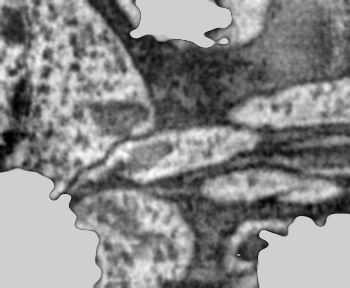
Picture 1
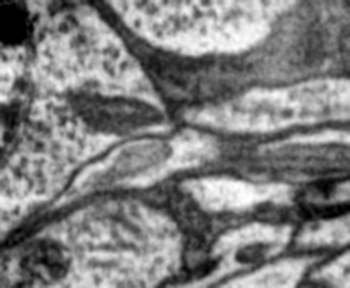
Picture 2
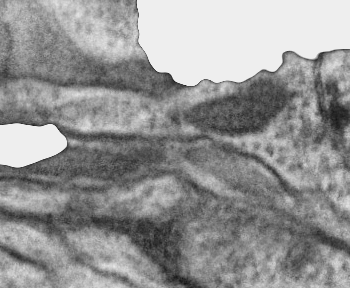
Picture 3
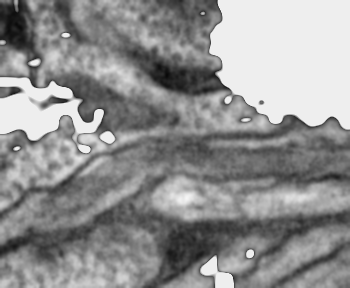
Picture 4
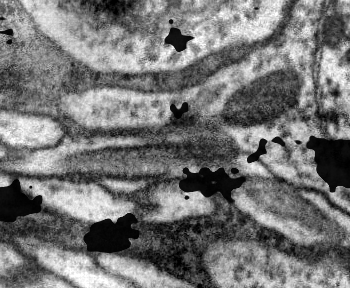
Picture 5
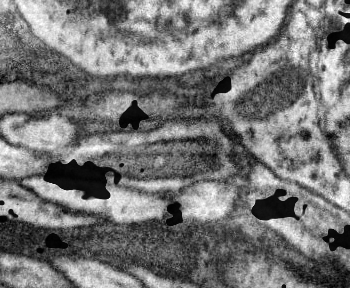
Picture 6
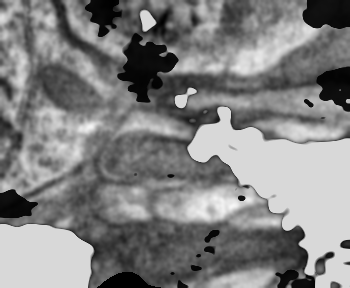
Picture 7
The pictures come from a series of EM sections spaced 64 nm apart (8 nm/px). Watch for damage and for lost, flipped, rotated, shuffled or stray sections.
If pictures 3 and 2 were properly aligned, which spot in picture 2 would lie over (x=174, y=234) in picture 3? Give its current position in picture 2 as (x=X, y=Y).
(x=175, y=234)

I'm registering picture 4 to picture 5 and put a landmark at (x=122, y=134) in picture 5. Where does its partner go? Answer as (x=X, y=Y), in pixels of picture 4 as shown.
(x=227, y=134)

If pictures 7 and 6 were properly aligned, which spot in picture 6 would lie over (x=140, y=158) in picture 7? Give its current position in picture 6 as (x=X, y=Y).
(x=209, y=158)

